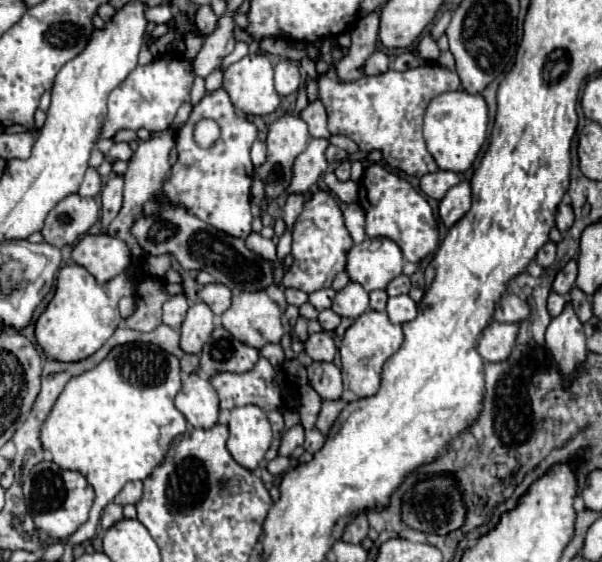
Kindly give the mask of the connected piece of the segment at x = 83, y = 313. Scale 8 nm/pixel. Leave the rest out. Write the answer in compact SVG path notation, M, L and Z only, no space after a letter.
M169 255L145 257L141 261L141 269L133 269L133 265L129 265L123 273L119 273L115 279L107 283L99 283L85 267L77 263L65 265L59 271L53 301L47 305L47 309L35 323L37 343L49 359L57 361L81 361L93 355L119 327L121 315L117 303L121 297L133 295L133 281L137 281L137 277L145 277L145 273L149 273L149 277L163 279L163 275L169 271L169 265Z

